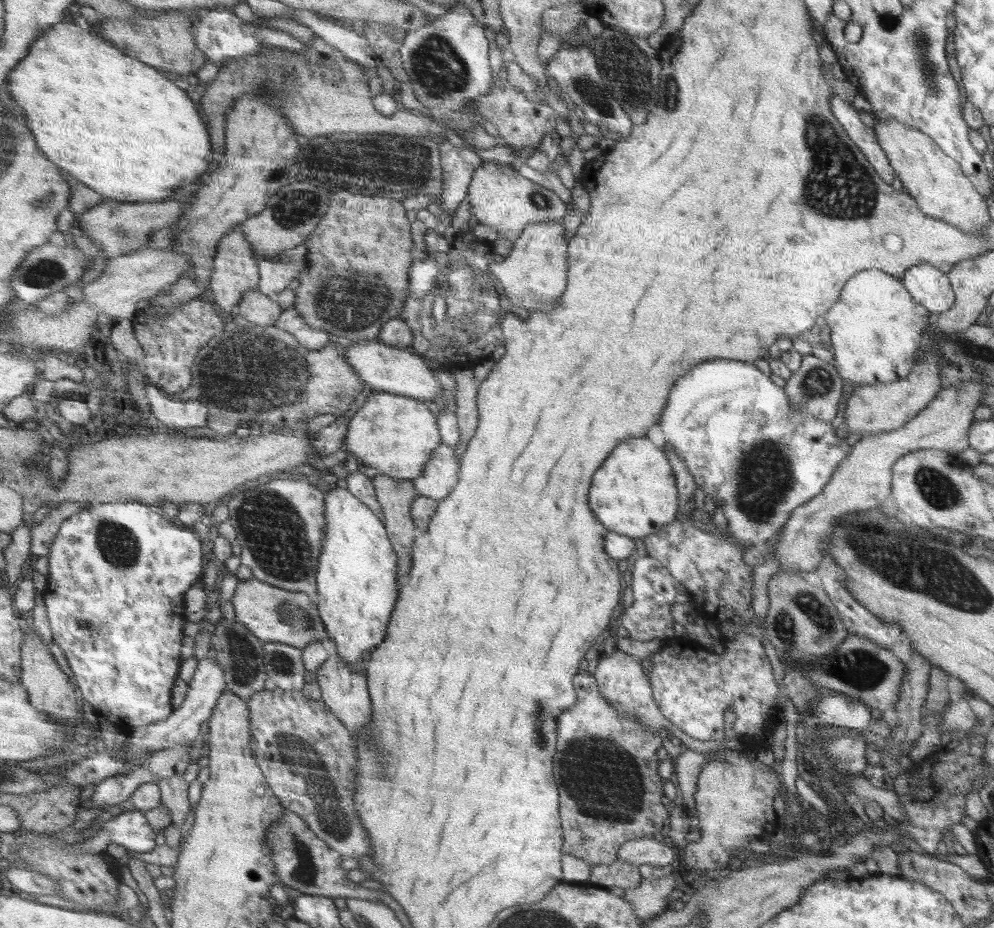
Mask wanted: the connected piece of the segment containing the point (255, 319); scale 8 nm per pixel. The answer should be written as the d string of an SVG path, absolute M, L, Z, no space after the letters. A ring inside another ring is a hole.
M259 290L245 294L237 313L242 324L268 326L280 316L282 308Z

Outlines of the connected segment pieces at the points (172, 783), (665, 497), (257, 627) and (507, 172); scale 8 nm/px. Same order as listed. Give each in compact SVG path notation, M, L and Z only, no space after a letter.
M176 775L158 782L163 792L163 806L171 810L172 824L178 828L190 816L190 782L183 775Z
M646 436L640 440L624 440L616 446L616 454L596 470L596 482L592 482L592 510L600 514L600 522L608 526L608 531L637 540L656 534L674 522L678 512L676 482L671 460L664 450Z
M257 578L239 581L233 597L237 618L262 642L283 642L303 649L311 642L328 640L330 635L320 618L317 602L304 593L282 590Z
M484 162L474 172L467 201L478 222L492 226L498 236L512 242L518 240L528 225L544 221L560 221L568 214L566 203L555 191L512 170L510 165Z

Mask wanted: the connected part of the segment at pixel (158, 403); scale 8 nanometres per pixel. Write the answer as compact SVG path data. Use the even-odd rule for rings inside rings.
M149 384L148 396L151 398L153 414L159 418L162 429L183 433L185 428L198 428L208 424L208 406L198 400L180 401L160 387Z

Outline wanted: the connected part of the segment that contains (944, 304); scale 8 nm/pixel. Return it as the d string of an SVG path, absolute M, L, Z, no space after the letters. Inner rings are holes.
M932 264L912 266L902 276L907 290L916 302L922 303L935 316L955 304L955 292L945 272Z

